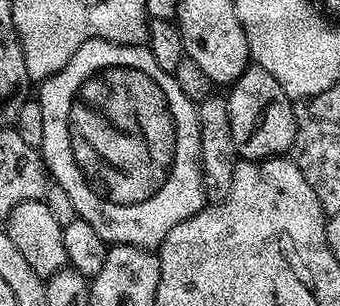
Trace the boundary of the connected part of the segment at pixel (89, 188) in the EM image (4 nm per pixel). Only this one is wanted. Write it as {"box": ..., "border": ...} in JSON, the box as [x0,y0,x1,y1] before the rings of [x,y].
{"box":[36,40,204,250],"border":[[[89,40],[79,46],[76,54],[72,54],[64,70],[41,81],[39,88],[42,89],[36,93],[36,99],[38,105],[44,110],[44,142],[40,155],[45,163],[49,179],[59,184],[64,194],[68,194],[68,198],[72,198],[77,219],[88,222],[88,226],[96,229],[96,234],[100,234],[100,238],[104,238],[107,245],[127,244],[147,250],[157,249],[164,242],[168,230],[172,230],[172,226],[180,226],[180,222],[192,218],[204,207],[198,109],[195,101],[187,98],[184,90],[180,90],[173,75],[160,70],[160,66],[156,66],[156,58],[152,58],[149,47],[137,44],[113,44],[107,40]]]}

